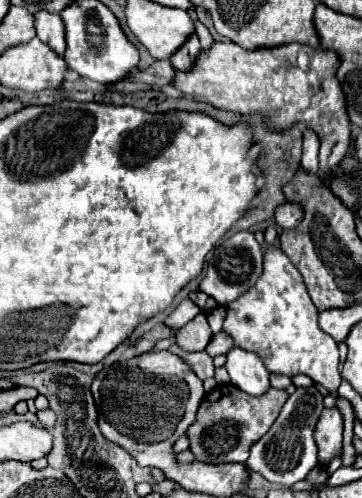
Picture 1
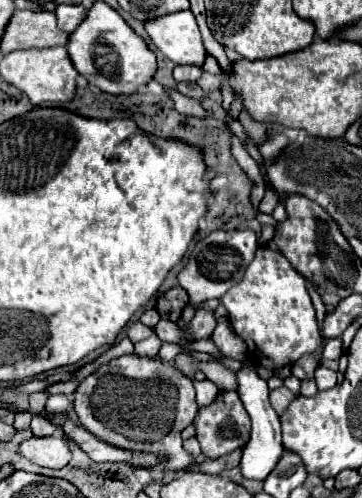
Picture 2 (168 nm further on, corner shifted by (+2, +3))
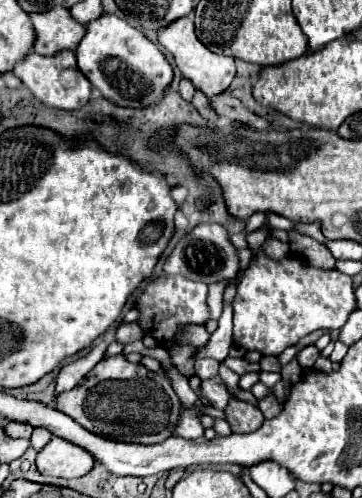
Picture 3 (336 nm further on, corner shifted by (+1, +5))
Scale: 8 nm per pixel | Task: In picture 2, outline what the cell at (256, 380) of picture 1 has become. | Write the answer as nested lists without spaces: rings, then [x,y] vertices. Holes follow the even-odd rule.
[[[249,364],[241,372],[237,372],[237,380],[239,380],[239,398],[241,398],[245,410],[251,416],[251,422],[253,422],[251,438],[249,438],[245,450],[243,450],[243,458],[241,458],[241,466],[239,468],[241,468],[241,474],[245,478],[261,480],[263,482],[271,474],[271,470],[275,470],[275,464],[277,464],[279,456],[283,456],[279,416],[275,414],[275,410],[269,404],[269,388],[267,388],[267,382],[257,376],[253,364]]]

